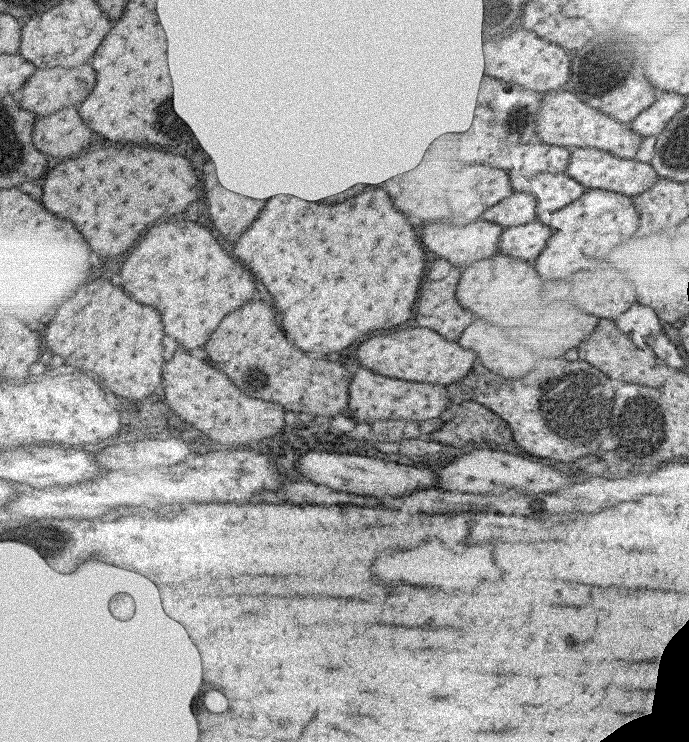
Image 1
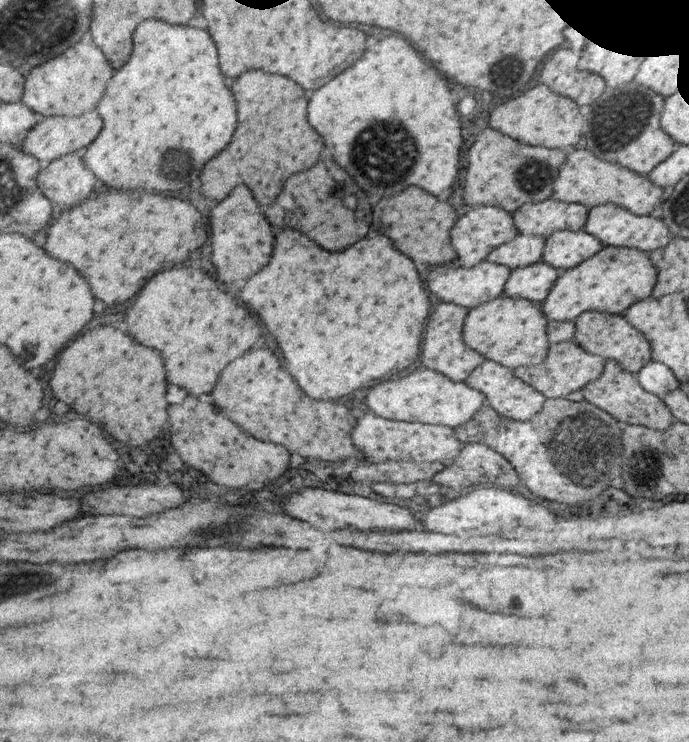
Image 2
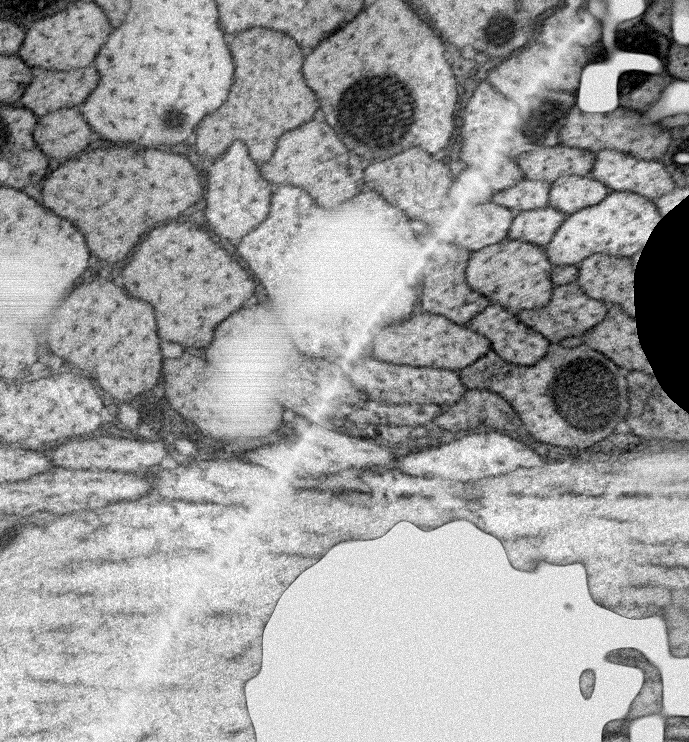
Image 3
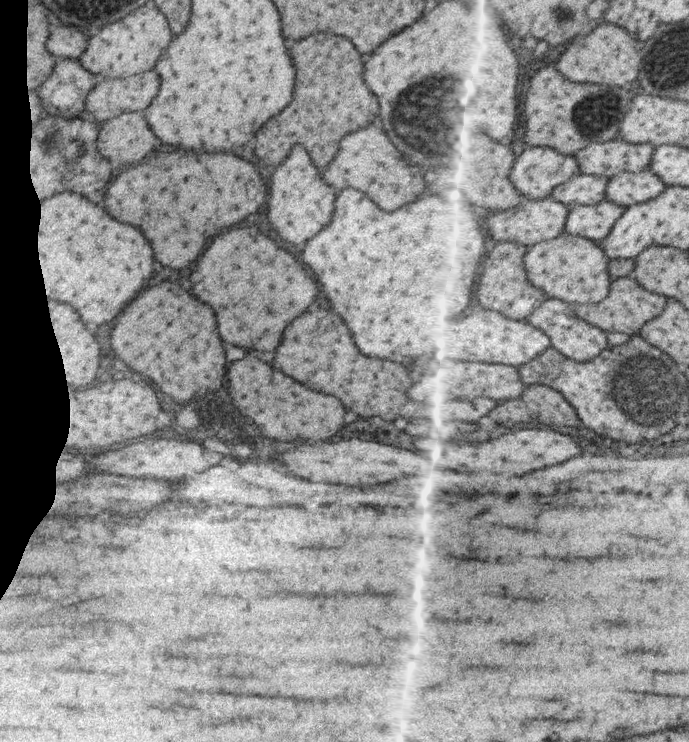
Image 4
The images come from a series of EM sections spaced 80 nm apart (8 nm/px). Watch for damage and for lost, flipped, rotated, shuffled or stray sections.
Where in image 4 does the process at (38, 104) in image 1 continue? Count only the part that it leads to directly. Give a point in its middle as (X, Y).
(111, 98)

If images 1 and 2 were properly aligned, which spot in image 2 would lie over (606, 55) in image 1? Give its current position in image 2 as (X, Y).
(616, 111)

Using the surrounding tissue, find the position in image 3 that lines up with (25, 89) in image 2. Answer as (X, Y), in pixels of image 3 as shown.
(17, 41)

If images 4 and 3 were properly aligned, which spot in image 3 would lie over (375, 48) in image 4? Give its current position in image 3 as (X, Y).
(319, 46)

